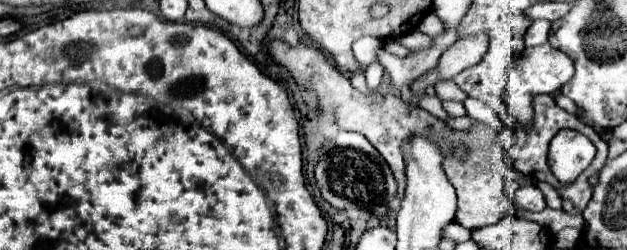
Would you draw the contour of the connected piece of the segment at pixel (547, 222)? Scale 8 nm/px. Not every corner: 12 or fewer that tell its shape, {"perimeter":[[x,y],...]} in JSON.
{"perimeter":[[549,207],[539,213],[517,209],[516,216],[534,221],[554,234],[568,226],[583,230],[581,214]]}

